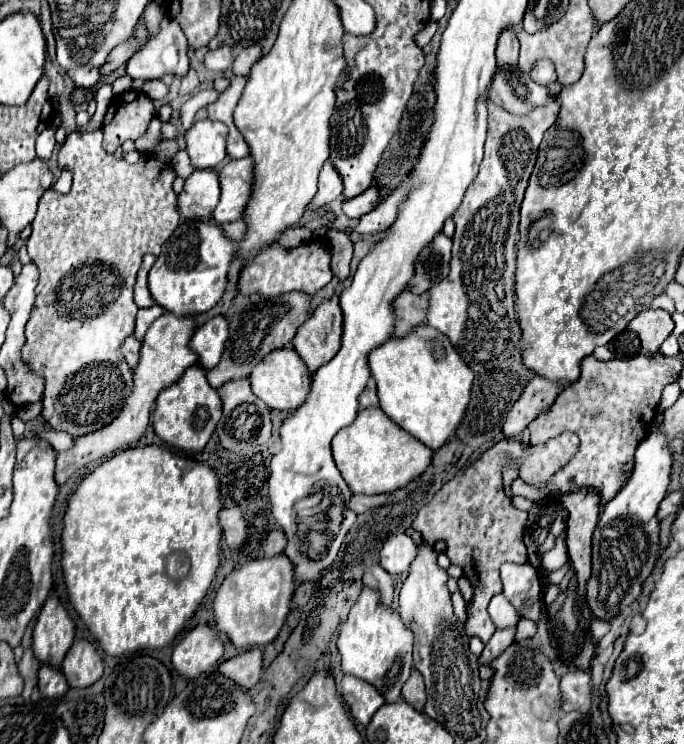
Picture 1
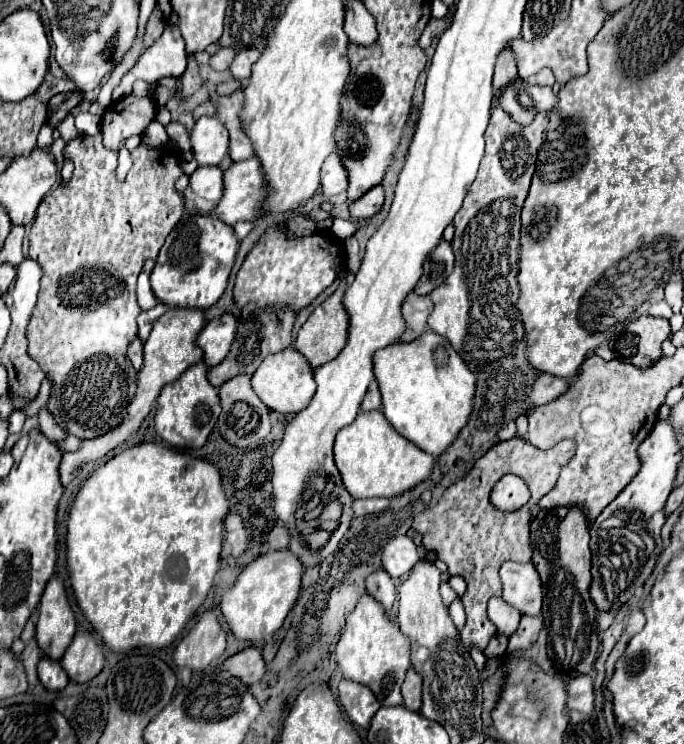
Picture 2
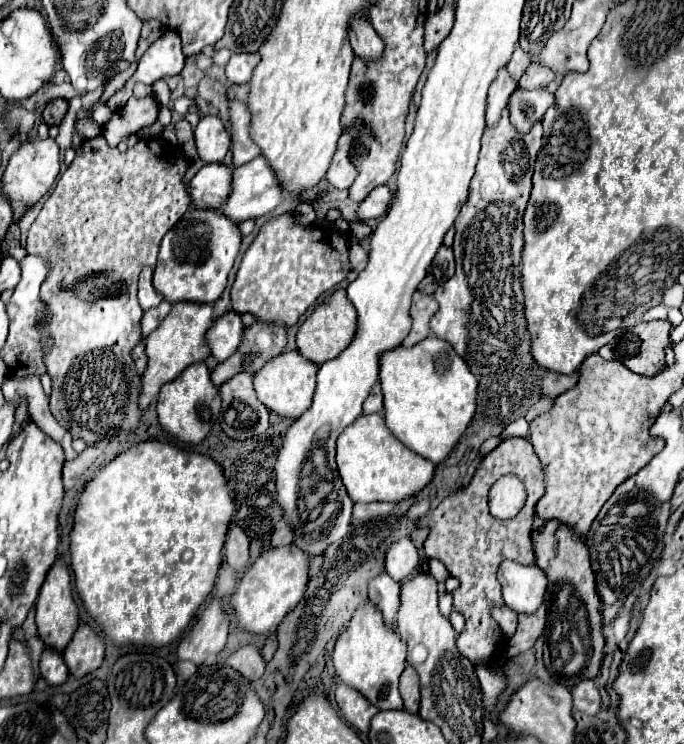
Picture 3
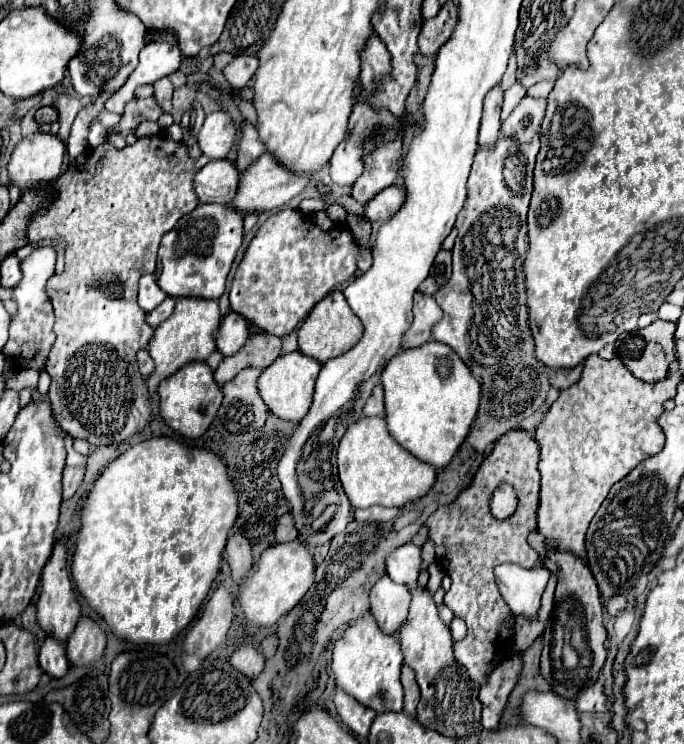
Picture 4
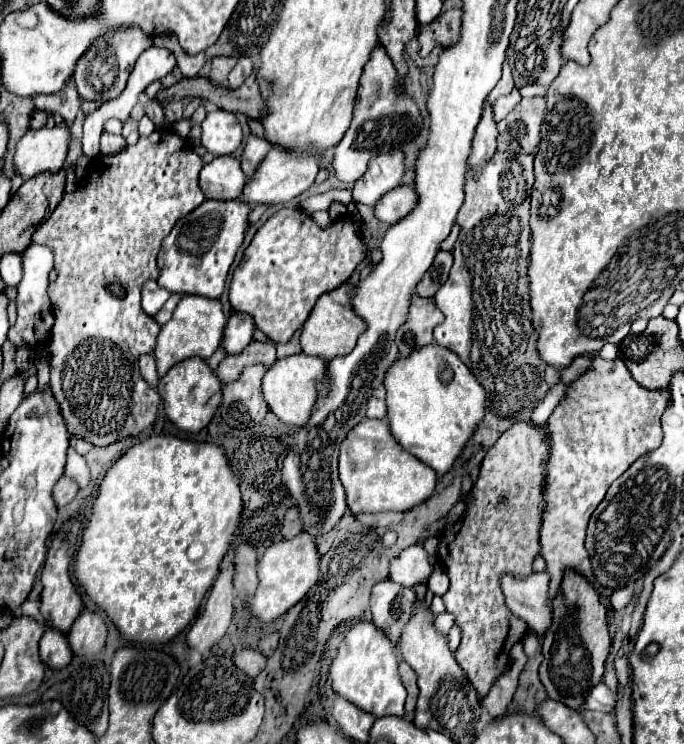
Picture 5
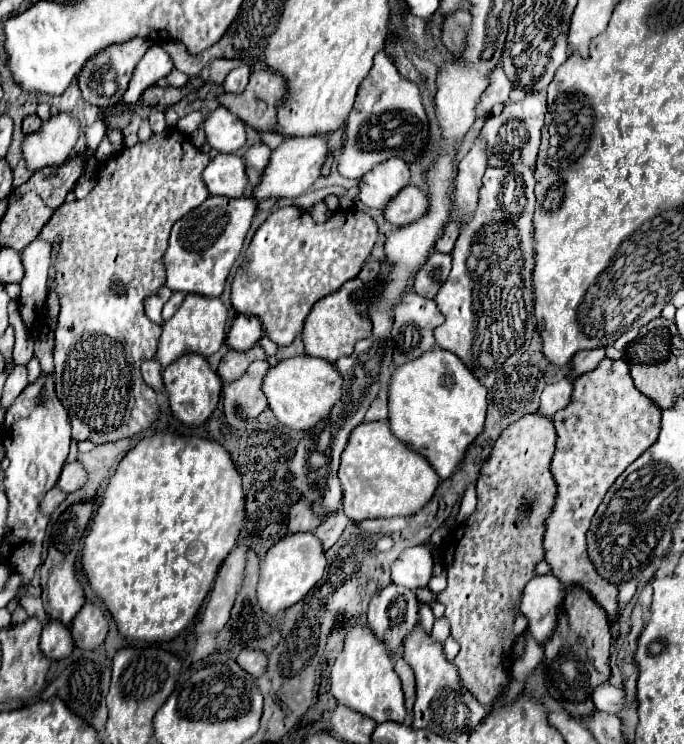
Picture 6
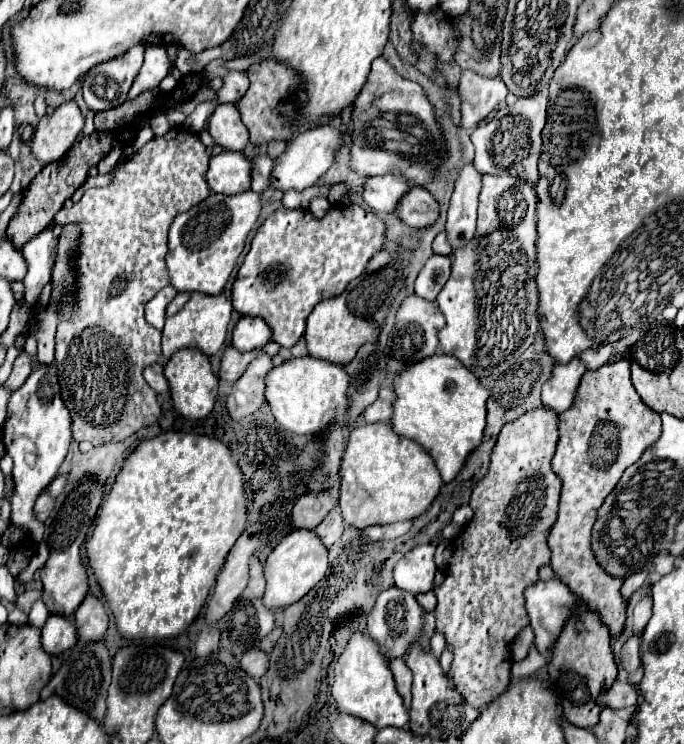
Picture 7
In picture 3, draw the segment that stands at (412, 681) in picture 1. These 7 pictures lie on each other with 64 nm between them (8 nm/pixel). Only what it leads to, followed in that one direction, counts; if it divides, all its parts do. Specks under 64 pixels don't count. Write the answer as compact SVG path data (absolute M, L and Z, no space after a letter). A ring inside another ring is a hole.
M406 666L406 670L400 676L400 694L404 698L404 710L408 710L410 714L418 714L420 684L418 684L418 674L412 666Z

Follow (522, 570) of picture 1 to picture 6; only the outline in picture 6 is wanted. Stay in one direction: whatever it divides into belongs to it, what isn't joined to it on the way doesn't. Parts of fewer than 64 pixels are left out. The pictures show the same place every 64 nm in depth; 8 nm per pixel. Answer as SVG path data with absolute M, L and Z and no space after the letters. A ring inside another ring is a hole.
M534 576L524 592L520 610L528 618L528 632L542 646L548 636L552 636L558 620L558 608L564 604L566 588L556 580L556 576Z

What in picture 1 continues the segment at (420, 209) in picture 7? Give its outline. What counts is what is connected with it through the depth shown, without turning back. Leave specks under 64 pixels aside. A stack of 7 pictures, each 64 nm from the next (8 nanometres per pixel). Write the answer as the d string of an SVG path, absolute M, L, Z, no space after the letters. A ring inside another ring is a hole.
M370 186L366 192L362 192L360 196L352 198L352 200L346 200L342 210L348 218L362 218L364 214L372 212L378 204L380 204L380 192L378 192L378 186Z

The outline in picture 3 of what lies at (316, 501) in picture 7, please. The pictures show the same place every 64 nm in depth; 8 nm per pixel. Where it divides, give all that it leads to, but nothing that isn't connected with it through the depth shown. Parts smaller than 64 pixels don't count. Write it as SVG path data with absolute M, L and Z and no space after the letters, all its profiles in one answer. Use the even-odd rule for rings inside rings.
M282 518L276 528L274 528L274 534L272 534L272 546L286 546L286 544L292 544L294 542L294 532L290 528L290 524Z

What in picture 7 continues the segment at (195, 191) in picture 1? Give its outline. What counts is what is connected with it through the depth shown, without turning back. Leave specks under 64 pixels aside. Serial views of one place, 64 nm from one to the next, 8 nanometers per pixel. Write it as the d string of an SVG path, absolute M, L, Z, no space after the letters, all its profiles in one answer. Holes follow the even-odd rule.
M222 152L212 156L210 170L206 174L212 192L238 194L250 190L252 160L242 152Z

